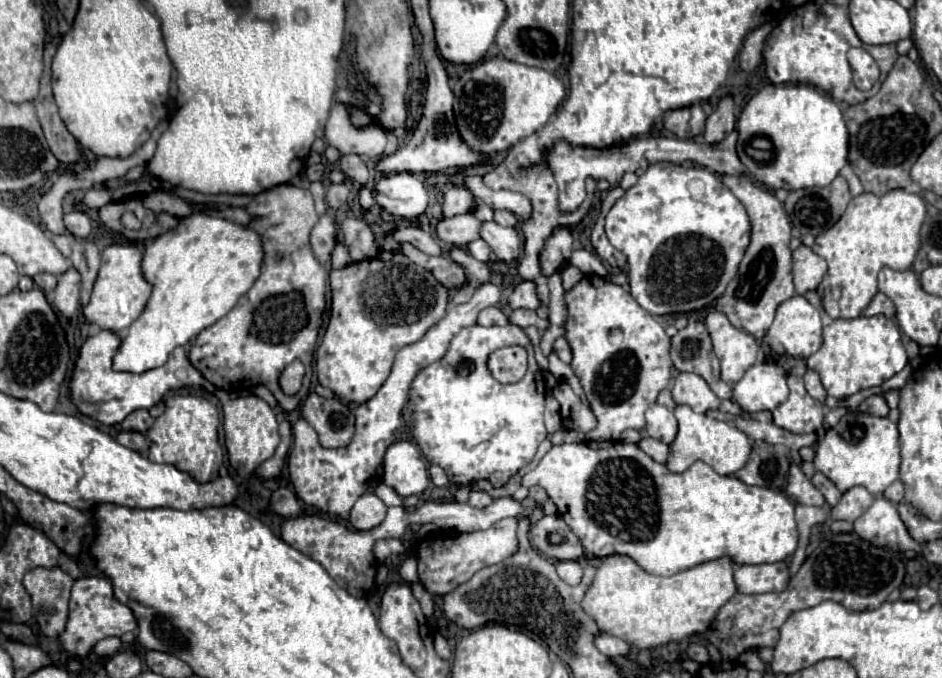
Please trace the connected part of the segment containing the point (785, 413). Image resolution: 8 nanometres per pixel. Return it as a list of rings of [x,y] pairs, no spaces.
[[[788,377],[790,395],[788,399],[778,405],[772,415],[774,423],[792,433],[814,433],[822,427],[824,421],[824,407],[816,399],[812,399],[804,387],[802,377]]]

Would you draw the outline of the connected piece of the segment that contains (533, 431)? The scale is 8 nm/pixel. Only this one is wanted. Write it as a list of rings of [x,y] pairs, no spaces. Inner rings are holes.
[[[472,325],[462,329],[452,339],[448,353],[430,367],[422,369],[412,387],[410,387],[410,421],[408,427],[412,431],[412,437],[420,445],[422,453],[426,455],[430,465],[438,465],[446,471],[448,479],[456,485],[468,485],[472,481],[488,479],[494,487],[502,487],[512,475],[520,471],[520,467],[528,465],[538,449],[538,445],[548,437],[542,415],[544,415],[544,397],[546,397],[546,383],[544,375],[534,359],[534,349],[518,325],[506,325],[506,327],[482,327]],[[520,345],[528,351],[528,371],[518,383],[498,383],[492,373],[488,371],[488,355],[496,351],[498,347],[510,347]]]

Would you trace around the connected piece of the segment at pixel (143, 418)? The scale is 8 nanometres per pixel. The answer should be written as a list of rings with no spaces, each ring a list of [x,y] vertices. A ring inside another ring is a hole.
[[[138,409],[132,411],[124,421],[122,421],[122,429],[126,431],[138,431],[138,433],[146,433],[154,423],[154,417],[146,411],[146,409]]]

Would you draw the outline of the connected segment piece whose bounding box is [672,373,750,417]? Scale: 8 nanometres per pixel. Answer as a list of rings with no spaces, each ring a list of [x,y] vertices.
[[[678,373],[672,385],[672,397],[678,405],[688,405],[694,413],[706,413],[710,411],[710,407],[714,407],[714,409],[722,409],[734,415],[750,417],[736,403],[720,401],[714,395],[714,391],[708,387],[708,383],[696,373]]]

